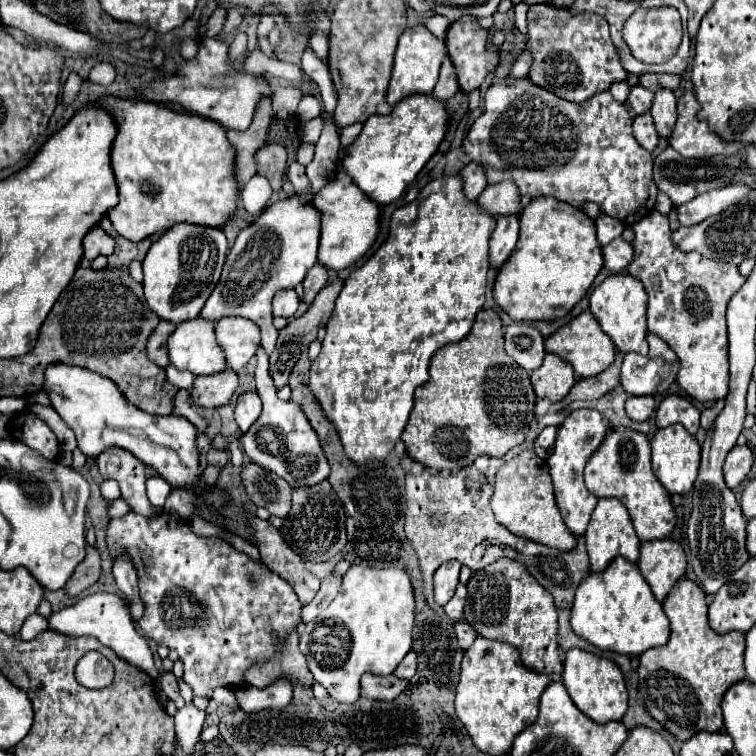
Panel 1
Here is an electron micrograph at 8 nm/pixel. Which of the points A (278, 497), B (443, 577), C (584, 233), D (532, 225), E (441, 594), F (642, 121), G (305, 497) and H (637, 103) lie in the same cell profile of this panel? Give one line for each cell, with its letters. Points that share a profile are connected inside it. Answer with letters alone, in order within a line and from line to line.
A
B E
C D
F
G
H

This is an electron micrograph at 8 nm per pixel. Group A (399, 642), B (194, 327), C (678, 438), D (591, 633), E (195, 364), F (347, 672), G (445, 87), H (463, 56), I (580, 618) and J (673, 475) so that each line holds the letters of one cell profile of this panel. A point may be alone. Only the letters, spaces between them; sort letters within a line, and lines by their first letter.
A F
B E
C J
D I
G
H

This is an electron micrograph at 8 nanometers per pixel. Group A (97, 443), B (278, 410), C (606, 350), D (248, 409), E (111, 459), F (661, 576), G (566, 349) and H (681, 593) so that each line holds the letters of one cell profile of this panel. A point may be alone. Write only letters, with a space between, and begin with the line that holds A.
A
B
C G
D
E
F
H

